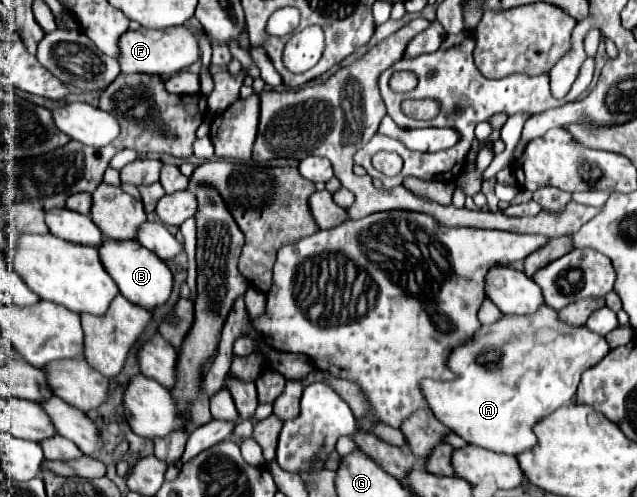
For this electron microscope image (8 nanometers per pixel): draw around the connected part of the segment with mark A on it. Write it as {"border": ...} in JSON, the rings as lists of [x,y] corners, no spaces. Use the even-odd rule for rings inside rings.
{"border":[[[543,304],[535,314],[503,314],[495,324],[481,326],[469,342],[457,346],[447,358],[447,366],[457,378],[449,382],[425,378],[421,382],[421,392],[433,416],[467,444],[515,456],[535,446],[537,438],[533,434],[533,424],[555,412],[559,406],[571,402],[581,374],[601,362],[607,352],[609,346],[603,336],[591,332],[587,326],[571,326],[559,320],[557,310]]]}

